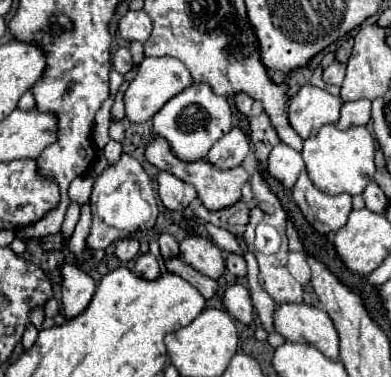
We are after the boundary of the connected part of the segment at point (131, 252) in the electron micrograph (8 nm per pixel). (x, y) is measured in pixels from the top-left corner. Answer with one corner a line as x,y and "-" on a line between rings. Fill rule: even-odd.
123,238
115,242
115,254
121,262
129,262
139,254
139,242
135,238

